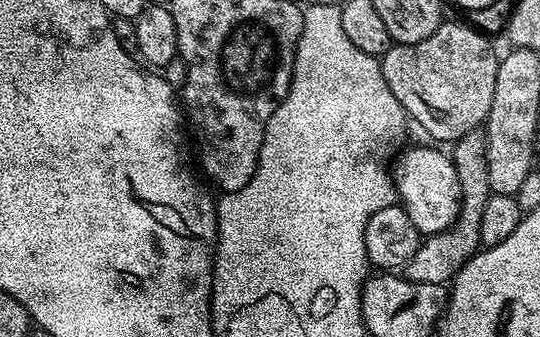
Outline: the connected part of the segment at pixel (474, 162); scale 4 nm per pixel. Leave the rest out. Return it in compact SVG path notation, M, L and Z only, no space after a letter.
M469 131L457 139L451 148L451 157L459 176L459 192L461 207L457 218L446 230L438 234L430 234L421 243L421 247L411 256L406 264L403 276L419 284L435 284L444 287L452 283L454 276L471 260L478 250L482 249L479 236L479 224L483 220L483 208L491 193L489 188L489 173L486 172L485 142L478 131Z

